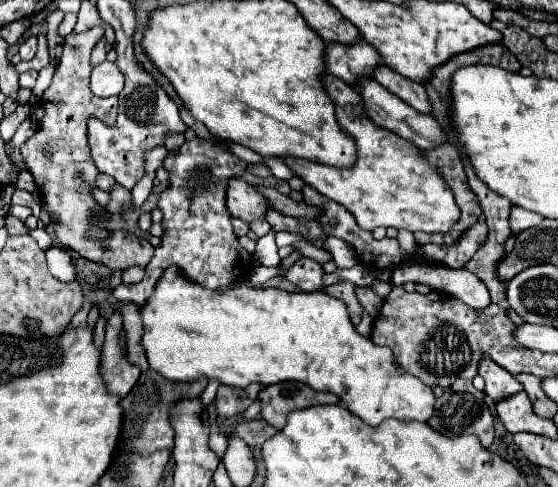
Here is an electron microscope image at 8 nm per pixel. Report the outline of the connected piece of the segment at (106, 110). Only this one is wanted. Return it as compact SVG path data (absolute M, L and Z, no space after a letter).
M91 28L87 32L75 34L71 32L69 36L65 36L65 48L63 48L63 56L61 62L55 68L53 74L53 82L51 86L45 90L45 94L41 96L41 108L43 108L43 116L39 118L39 128L37 132L21 146L21 156L25 160L27 170L33 174L37 190L43 198L43 202L49 208L49 216L53 218L53 228L55 228L55 240L63 246L69 248L73 252L77 252L79 256L91 260L91 262L99 262L111 270L127 270L131 266L147 266L149 258L153 256L153 244L143 244L143 238L131 234L129 230L109 230L109 236L103 240L97 238L89 238L89 230L95 228L93 218L97 218L99 214L95 212L99 208L97 200L93 198L93 188L95 188L95 178L101 174L97 170L97 166L93 164L91 158L91 150L89 150L89 142L87 142L87 126L75 126L79 120L85 120L87 116L97 116L99 120L103 120L107 126L113 126L115 116L117 116L117 96L109 96L109 98L99 98L91 92L89 88L89 76L91 76L91 50L95 46L95 42L103 36L103 28Z

